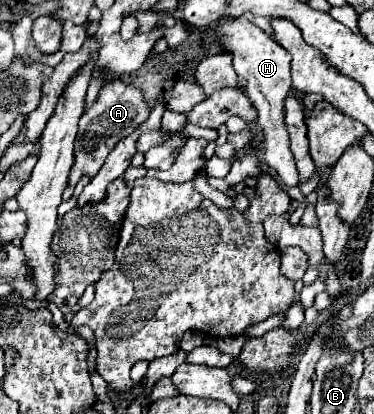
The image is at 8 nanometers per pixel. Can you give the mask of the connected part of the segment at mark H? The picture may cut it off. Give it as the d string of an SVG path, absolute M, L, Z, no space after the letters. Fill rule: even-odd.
M244 16L224 20L218 24L216 34L220 42L224 44L226 52L234 56L234 70L240 76L240 80L246 80L246 94L252 100L252 104L258 108L258 126L262 128L262 158L264 162L278 172L280 182L288 188L298 186L298 170L294 164L294 156L290 150L290 138L288 138L288 128L284 122L284 100L290 92L290 54L284 50L274 36L266 34L258 26L254 26L250 20Z

